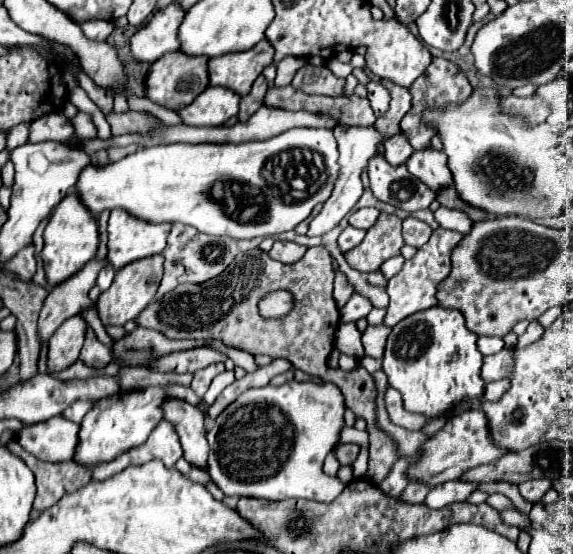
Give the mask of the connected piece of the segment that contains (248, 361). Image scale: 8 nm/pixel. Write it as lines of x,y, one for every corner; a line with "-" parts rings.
212,341
212,347
218,347
218,351
224,351
238,367
242,367
246,373
252,373
258,369
256,361
254,361
253,355
246,353
246,351
238,351
238,349
228,349
224,343
220,341

